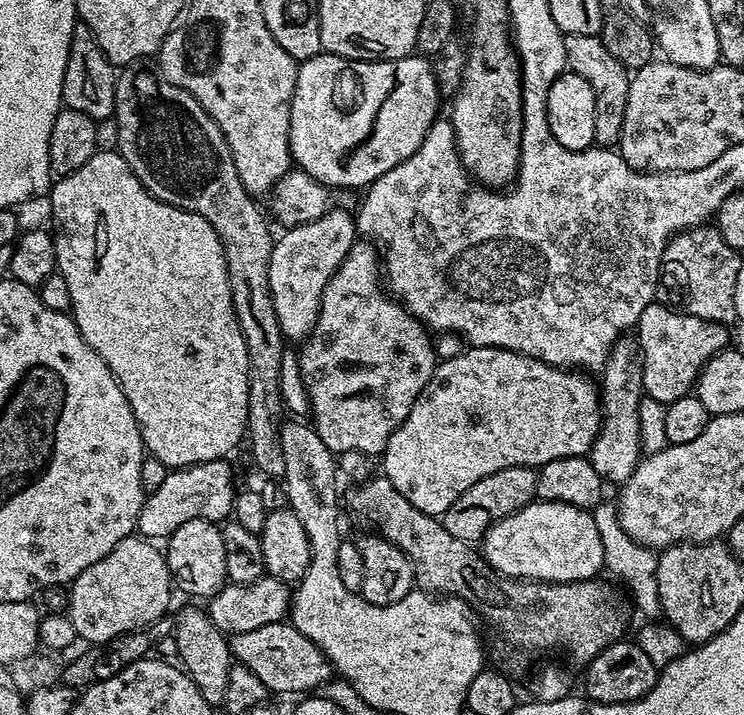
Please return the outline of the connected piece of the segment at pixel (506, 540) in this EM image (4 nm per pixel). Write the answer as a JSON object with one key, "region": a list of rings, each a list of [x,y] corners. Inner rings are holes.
{"region":[[[536,500],[513,516],[504,516],[490,525],[482,541],[482,555],[486,563],[502,576],[511,576],[513,580],[540,580],[543,584],[590,580],[599,577],[604,568],[602,540],[592,512],[549,500]]]}

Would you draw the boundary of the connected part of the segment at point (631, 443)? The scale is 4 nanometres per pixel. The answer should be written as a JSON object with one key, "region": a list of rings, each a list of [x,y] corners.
{"region":[[[621,338],[617,340],[615,346],[610,350],[602,369],[604,384],[602,380],[602,419],[600,421],[600,432],[596,440],[592,443],[590,459],[594,470],[598,470],[601,480],[611,482],[616,486],[626,482],[630,474],[634,474],[636,463],[642,459],[642,449],[640,446],[640,427],[638,426],[638,406],[644,399],[644,383],[642,382],[642,370],[644,369],[644,359],[640,353],[640,341],[635,338]]]}

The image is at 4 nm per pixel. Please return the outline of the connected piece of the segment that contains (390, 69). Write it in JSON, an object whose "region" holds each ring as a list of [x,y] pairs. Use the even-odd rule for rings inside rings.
{"region":[[[327,54],[311,56],[309,60],[303,61],[297,67],[294,98],[290,106],[290,130],[288,133],[290,134],[290,150],[295,167],[299,171],[310,174],[310,178],[314,178],[318,183],[332,190],[337,190],[336,188],[367,189],[369,184],[382,178],[382,174],[386,174],[386,170],[394,170],[394,166],[398,166],[398,162],[406,162],[406,158],[410,158],[410,154],[414,154],[414,150],[418,150],[418,146],[422,146],[422,138],[426,138],[426,130],[430,130],[430,126],[438,118],[439,112],[436,111],[439,110],[440,103],[442,103],[442,97],[440,88],[436,84],[436,75],[432,69],[431,59],[425,58],[423,55],[413,54],[397,60],[348,60],[344,56],[329,56]]]}

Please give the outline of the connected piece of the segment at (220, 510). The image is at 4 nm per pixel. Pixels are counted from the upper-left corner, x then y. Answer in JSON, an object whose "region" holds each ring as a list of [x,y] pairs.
{"region":[[[227,459],[211,460],[189,468],[169,470],[162,486],[147,493],[140,517],[136,519],[139,535],[145,538],[167,538],[182,526],[182,522],[210,520],[224,522],[232,516],[232,503],[236,501],[238,485],[232,477],[232,468]]]}

